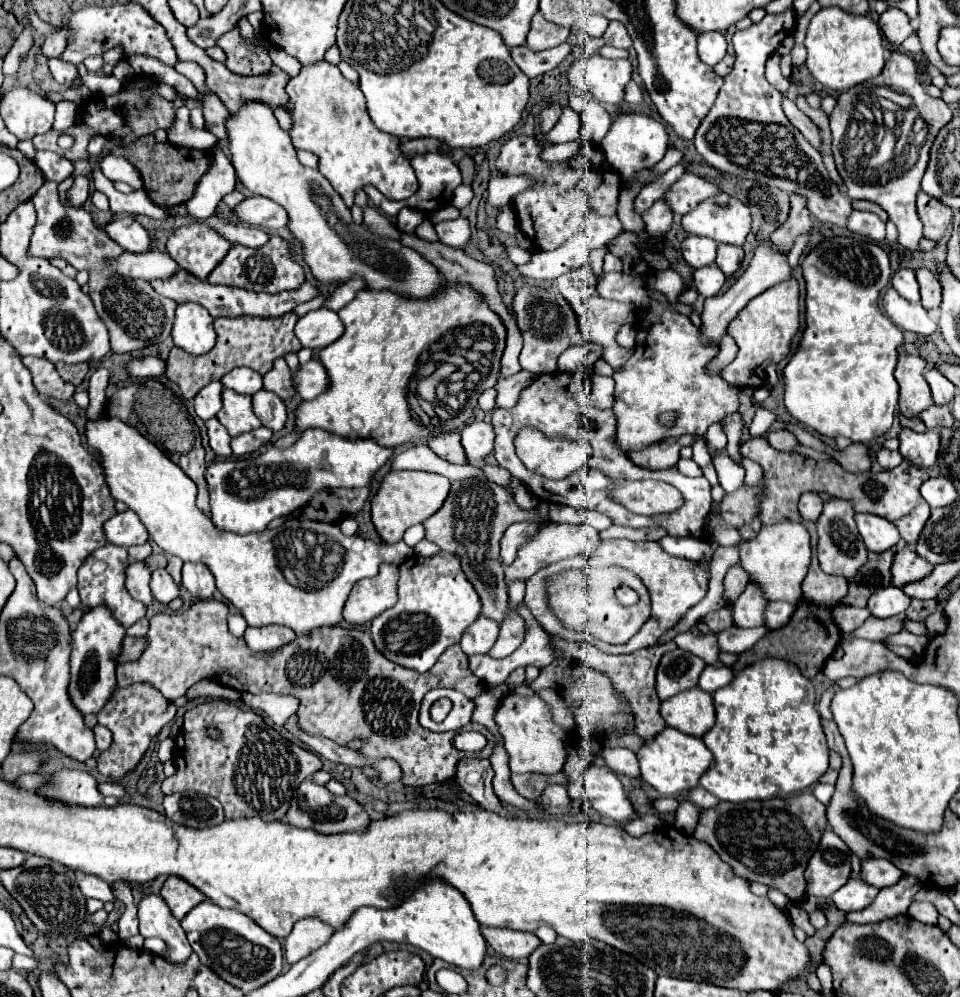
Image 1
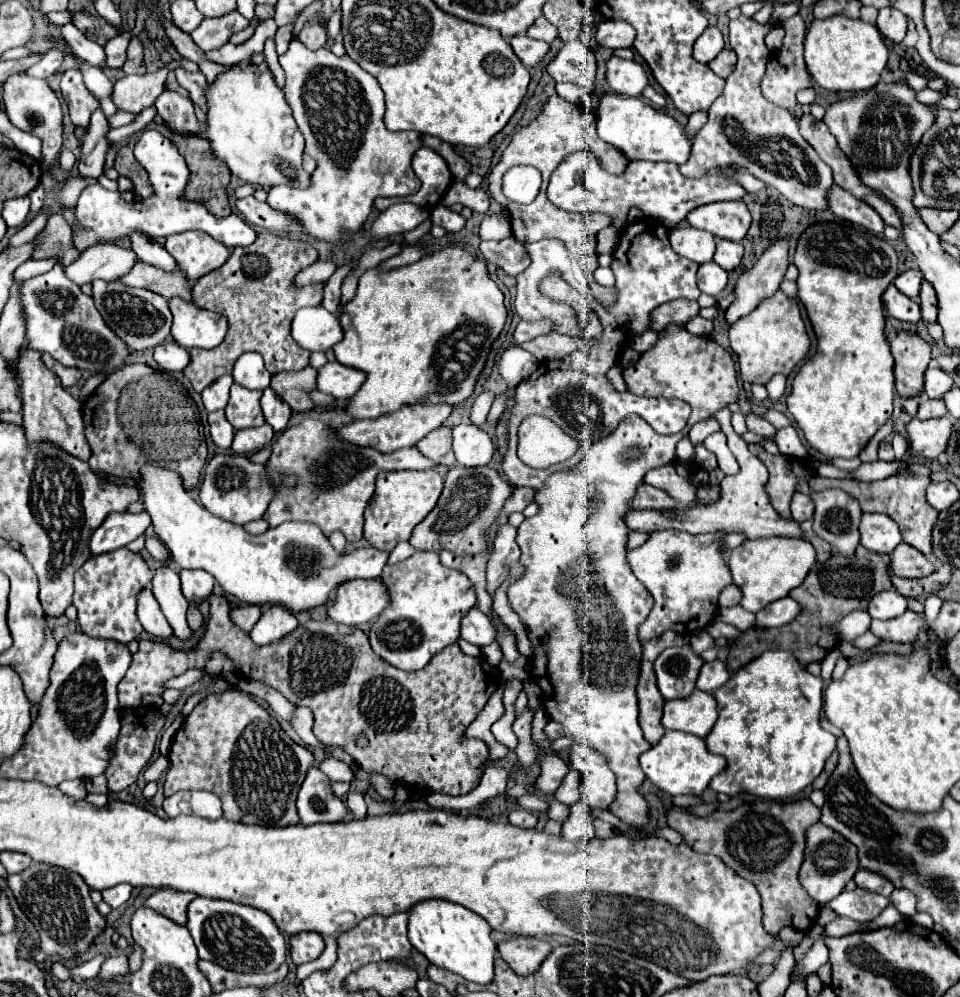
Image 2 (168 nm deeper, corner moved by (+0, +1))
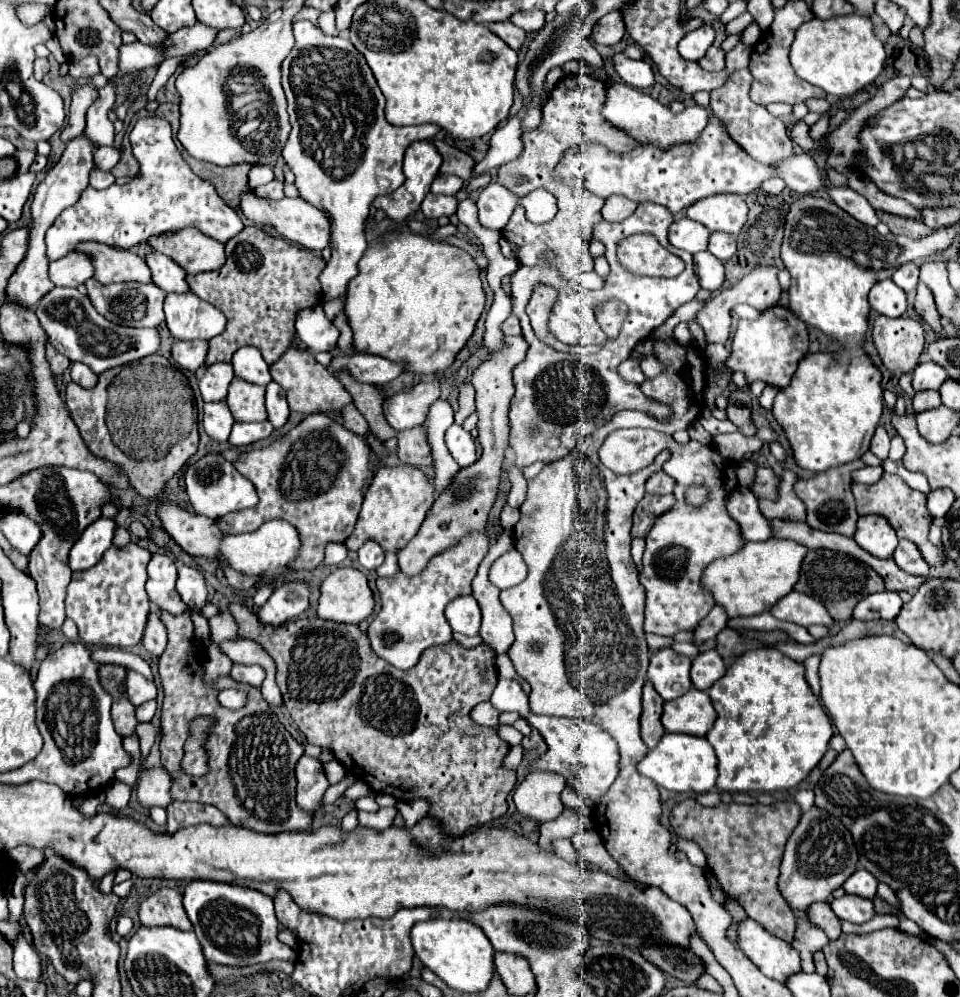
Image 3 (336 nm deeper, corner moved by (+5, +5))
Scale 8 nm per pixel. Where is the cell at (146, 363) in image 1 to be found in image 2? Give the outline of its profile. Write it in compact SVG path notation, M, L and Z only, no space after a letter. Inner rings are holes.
M161 343L153 351L153 359L161 371L183 371L189 363L189 351L177 343Z

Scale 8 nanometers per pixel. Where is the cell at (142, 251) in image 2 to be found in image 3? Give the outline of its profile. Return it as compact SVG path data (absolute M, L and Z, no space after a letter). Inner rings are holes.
M150 253L146 257L146 263L152 271L152 283L158 285L166 293L188 293L188 281L186 281L186 271L180 269L172 259Z

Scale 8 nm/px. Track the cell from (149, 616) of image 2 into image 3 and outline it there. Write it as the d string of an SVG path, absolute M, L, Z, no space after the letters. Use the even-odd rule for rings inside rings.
M152 613L148 617L148 627L144 631L144 639L142 645L146 647L148 653L160 657L166 649L166 631L164 631L164 623L160 623L160 617L156 613Z

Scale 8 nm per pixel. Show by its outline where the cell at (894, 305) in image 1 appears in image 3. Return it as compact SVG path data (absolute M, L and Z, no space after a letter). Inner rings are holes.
M892 279L876 283L868 295L868 301L876 313L886 317L900 317L906 313L906 293Z

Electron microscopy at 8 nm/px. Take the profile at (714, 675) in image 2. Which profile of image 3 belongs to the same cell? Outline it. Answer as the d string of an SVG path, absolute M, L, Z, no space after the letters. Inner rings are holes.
M702 651L694 657L692 669L690 669L690 679L696 689L710 689L722 675L726 673L726 663L724 659L714 651Z

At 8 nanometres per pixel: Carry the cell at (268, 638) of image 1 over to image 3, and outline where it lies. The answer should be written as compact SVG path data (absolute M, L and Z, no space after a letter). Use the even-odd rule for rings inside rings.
M286 581L260 607L258 619L270 625L282 625L308 609L310 585L306 581Z

